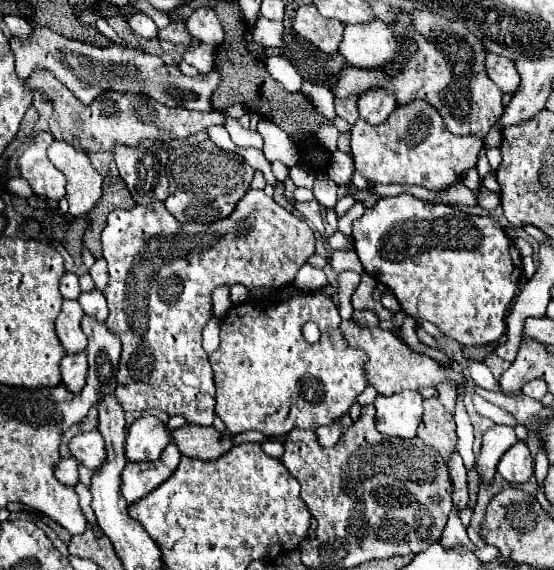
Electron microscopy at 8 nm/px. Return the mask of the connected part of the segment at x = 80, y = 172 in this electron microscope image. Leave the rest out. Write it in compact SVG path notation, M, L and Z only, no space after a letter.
M54 141L48 149L48 159L66 177L70 211L90 211L102 197L102 175L92 167L90 157L68 143Z

